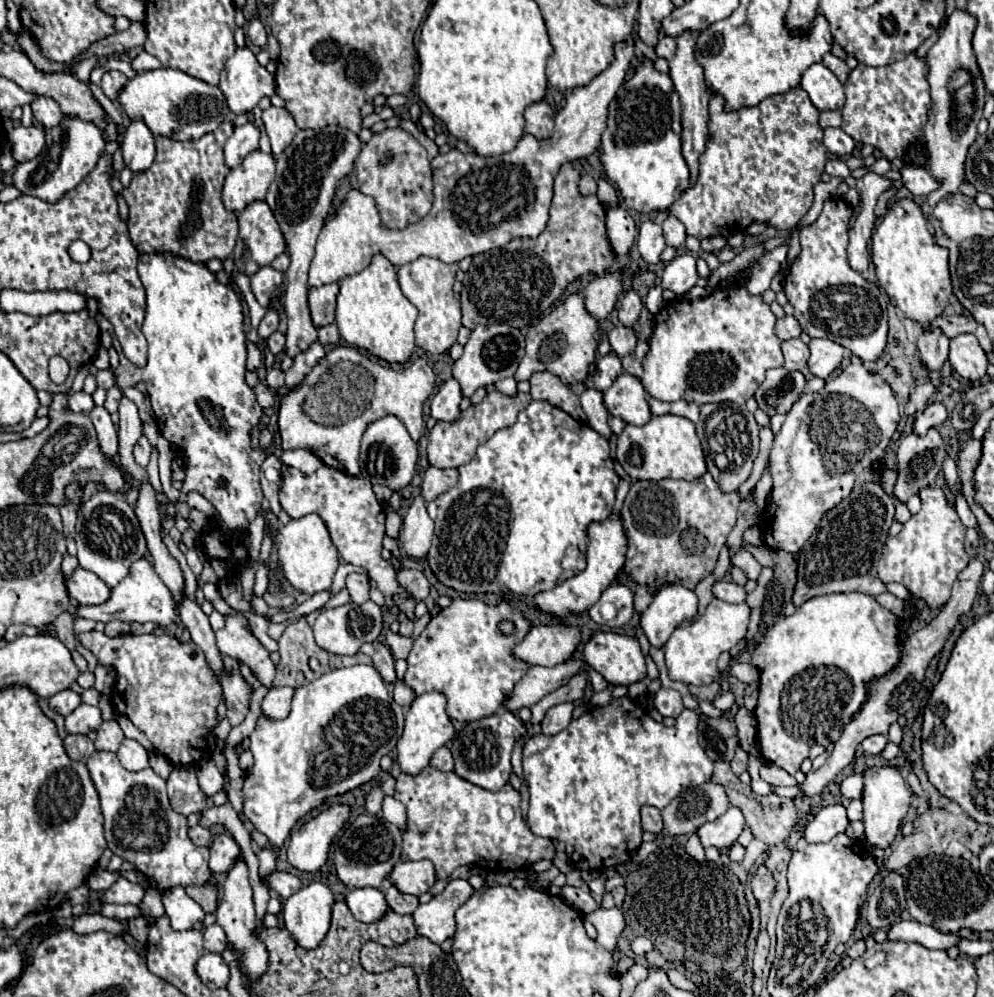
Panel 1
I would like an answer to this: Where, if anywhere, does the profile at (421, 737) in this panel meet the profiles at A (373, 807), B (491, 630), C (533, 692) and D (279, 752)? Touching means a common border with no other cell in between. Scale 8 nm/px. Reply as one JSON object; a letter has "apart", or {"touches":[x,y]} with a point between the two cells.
{"A":"apart","B":{"touches":[445,700]},"C":"apart","D":{"touches":[402,732]}}

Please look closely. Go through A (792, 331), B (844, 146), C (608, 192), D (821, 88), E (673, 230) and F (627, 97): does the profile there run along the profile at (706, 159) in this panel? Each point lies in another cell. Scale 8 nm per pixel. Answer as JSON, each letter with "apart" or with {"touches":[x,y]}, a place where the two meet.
{"A":"apart","B":{"touches":[824,144]},"C":"apart","D":{"touches":[809,98]},"E":{"touches":[679,220]},"F":{"touches":[679,197]}}

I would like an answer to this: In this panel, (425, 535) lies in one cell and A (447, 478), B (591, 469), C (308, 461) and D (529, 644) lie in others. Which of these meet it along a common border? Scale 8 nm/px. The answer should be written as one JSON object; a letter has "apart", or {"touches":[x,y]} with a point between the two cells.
{"A":{"touches":[423,497]},"B":{"touches":[433,529]},"C":"apart","D":"apart"}

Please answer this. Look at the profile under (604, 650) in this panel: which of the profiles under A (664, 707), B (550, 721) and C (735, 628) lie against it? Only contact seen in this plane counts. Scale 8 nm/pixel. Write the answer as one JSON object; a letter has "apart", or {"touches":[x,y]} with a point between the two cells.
{"A":"apart","B":"apart","C":"apart"}

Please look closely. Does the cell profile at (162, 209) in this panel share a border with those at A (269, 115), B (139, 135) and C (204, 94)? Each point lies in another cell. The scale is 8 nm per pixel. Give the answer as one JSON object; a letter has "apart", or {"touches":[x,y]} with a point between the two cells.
{"A":"apart","B":{"touches":[153,159]},"C":{"touches":[192,139]}}

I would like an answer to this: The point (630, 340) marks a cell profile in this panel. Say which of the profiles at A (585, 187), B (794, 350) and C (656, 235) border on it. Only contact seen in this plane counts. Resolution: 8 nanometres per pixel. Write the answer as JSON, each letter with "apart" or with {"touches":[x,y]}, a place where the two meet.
{"A":"apart","B":"apart","C":"apart"}

